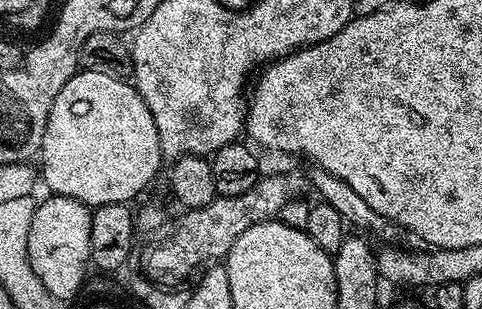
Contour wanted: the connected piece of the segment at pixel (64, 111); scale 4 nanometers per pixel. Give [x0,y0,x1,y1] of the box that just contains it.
[38,70,162,210]

